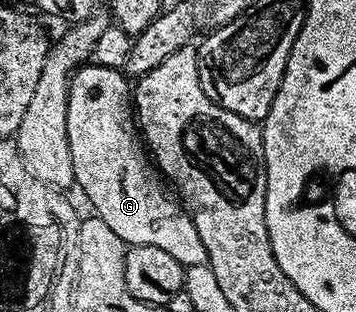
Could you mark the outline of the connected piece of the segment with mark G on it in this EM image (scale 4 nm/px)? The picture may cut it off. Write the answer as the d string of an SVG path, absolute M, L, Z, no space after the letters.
M86 64L74 70L69 79L67 140L71 148L76 185L81 185L82 192L97 209L94 210L96 217L102 218L129 246L158 246L163 248L163 252L171 252L171 256L175 256L175 260L179 260L179 264L186 268L206 265L209 257L203 248L203 240L199 240L199 232L195 232L195 224L189 219L182 203L172 193L169 195L165 191L166 183L159 177L139 137L139 127L131 105L131 82L128 80L122 71L96 64Z

